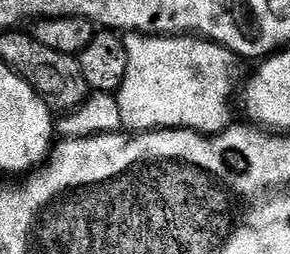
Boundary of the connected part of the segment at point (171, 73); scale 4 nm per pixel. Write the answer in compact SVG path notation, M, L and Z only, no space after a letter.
M128 32L123 39L126 44L126 76L115 95L125 131L193 130L210 135L228 129L233 121L228 111L228 97L238 90L237 55L225 46L199 36Z

